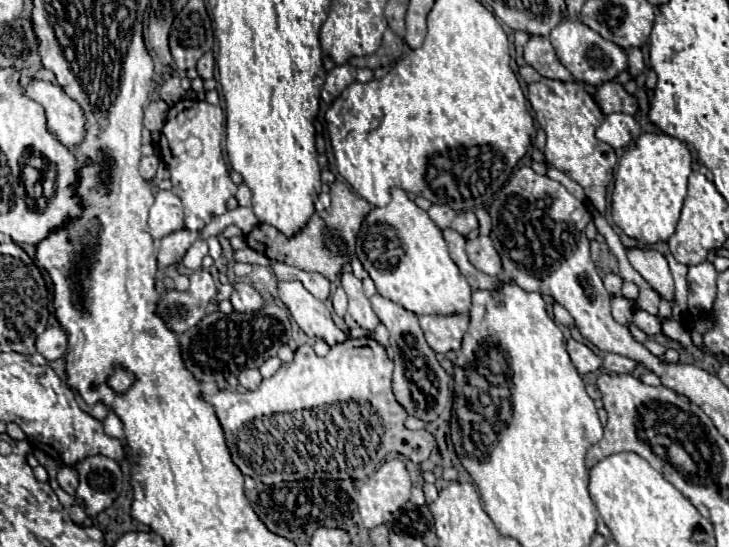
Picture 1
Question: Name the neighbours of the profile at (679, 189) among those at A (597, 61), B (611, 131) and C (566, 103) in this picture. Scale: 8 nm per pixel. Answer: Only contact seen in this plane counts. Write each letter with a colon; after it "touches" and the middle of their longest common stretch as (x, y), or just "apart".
A: apart
B: touches (632, 141)
C: touches (615, 167)

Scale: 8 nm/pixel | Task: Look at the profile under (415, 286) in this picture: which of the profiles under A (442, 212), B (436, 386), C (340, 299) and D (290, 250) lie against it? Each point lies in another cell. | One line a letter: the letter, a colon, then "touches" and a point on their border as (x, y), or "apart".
A: touches (433, 221)
B: touches (397, 303)
C: apart
D: touches (359, 229)

